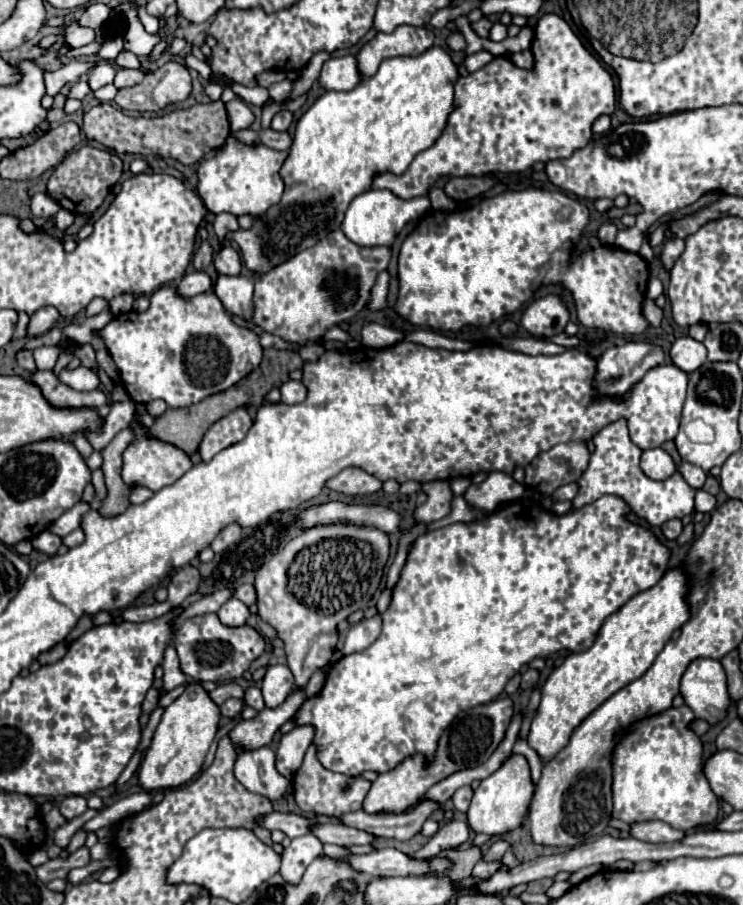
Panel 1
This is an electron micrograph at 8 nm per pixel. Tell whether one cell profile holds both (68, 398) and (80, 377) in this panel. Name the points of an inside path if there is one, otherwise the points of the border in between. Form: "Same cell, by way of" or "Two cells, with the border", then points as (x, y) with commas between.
Two cells, with the border (58, 377), (60, 381), (64, 383), (64, 385), (68, 385), (68, 387), (71, 387), (76, 391), (89, 392), (94, 391), (97, 388), (101, 388)

